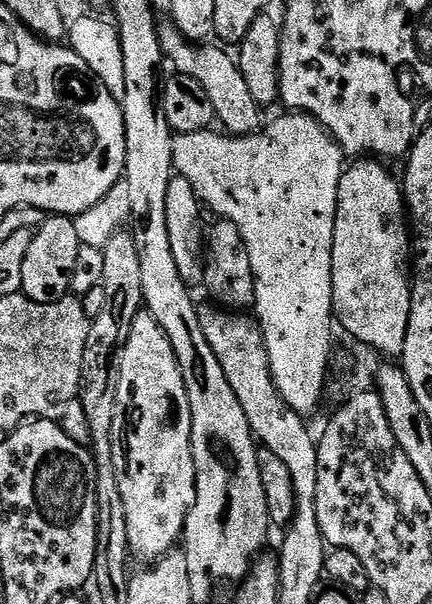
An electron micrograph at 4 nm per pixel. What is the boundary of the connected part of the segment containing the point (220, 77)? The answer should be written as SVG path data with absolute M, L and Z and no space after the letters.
M168 24L164 30L159 31L160 49L164 51L165 59L172 61L173 71L176 74L190 76L190 80L198 80L202 84L202 92L210 96L210 104L216 113L215 121L221 122L225 126L227 133L232 136L243 136L245 134L255 134L261 129L260 122L261 107L257 106L253 97L250 96L246 82L242 80L237 59L227 54L227 49L219 45L200 45L195 41L189 41L180 34L174 25Z

